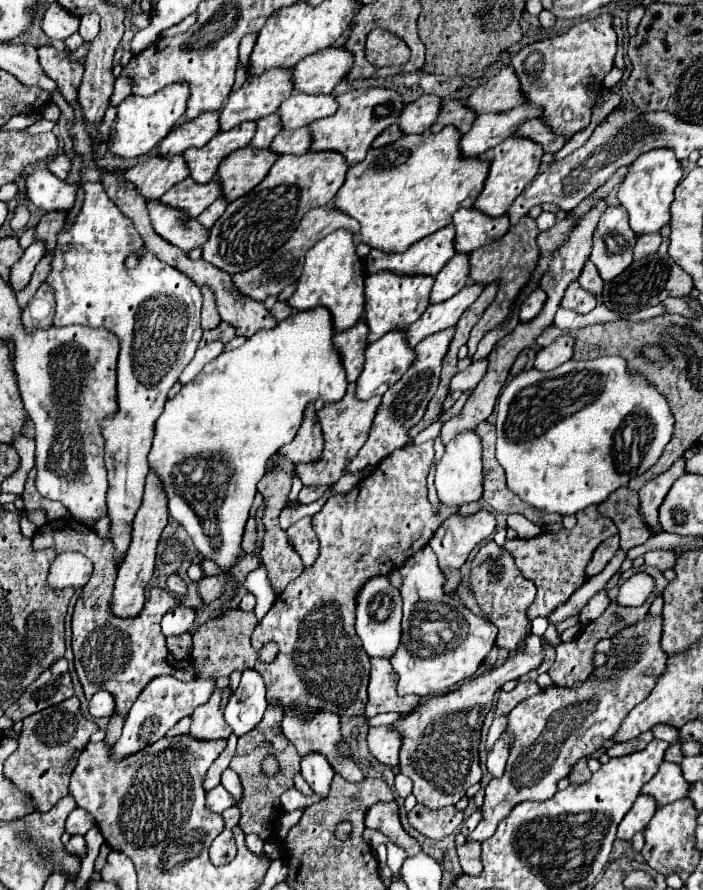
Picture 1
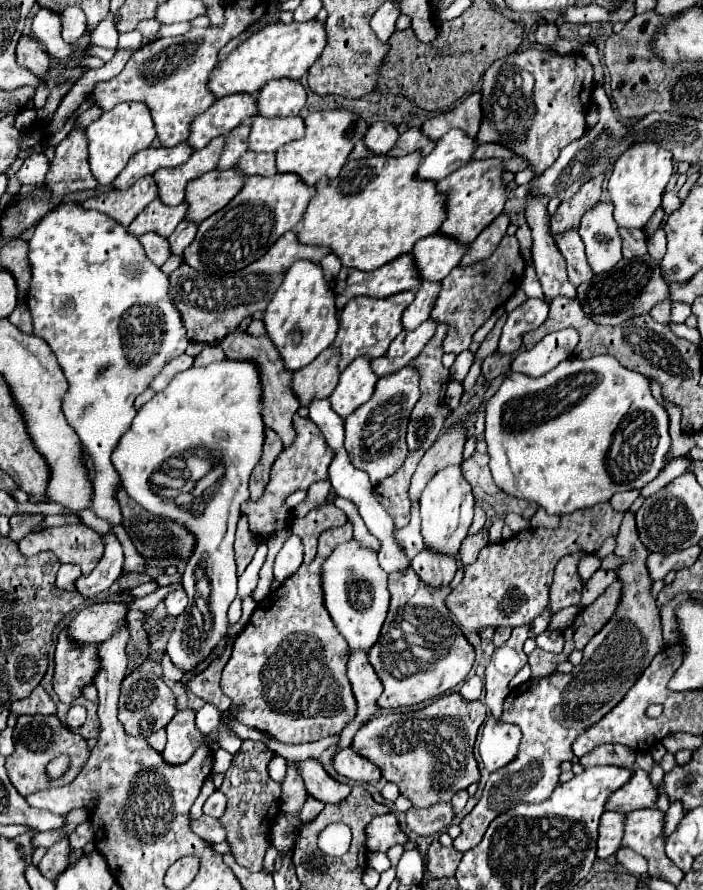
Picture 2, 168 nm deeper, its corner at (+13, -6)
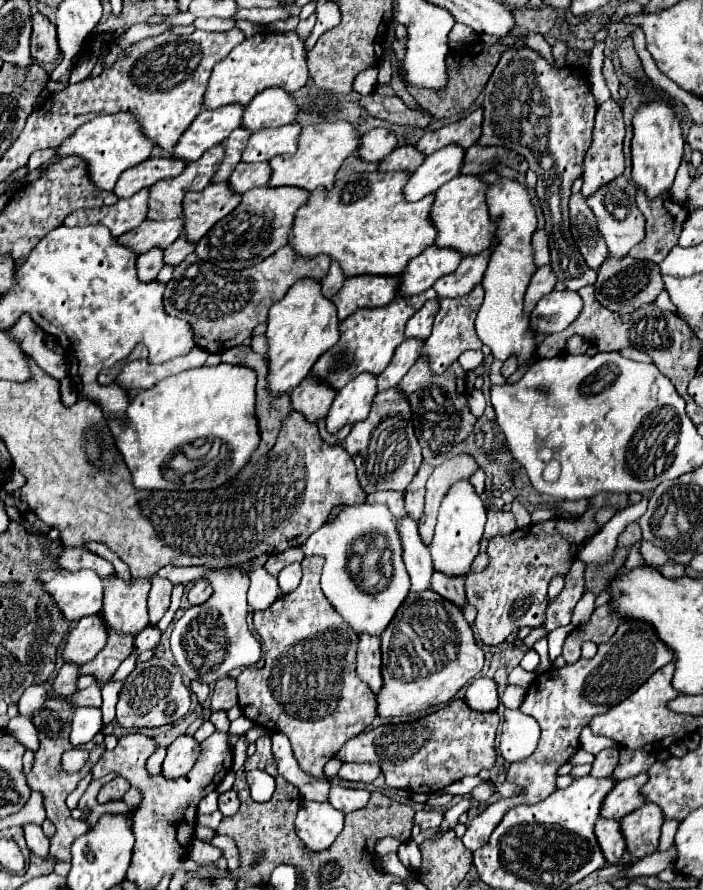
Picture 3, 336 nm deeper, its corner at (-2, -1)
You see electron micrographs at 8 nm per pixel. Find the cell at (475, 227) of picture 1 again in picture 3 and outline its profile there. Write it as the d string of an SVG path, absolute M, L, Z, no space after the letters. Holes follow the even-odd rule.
M429 246L419 256L415 256L401 272L397 296L413 296L425 292L437 278L455 272L461 260L463 258L455 250L439 250L435 246Z

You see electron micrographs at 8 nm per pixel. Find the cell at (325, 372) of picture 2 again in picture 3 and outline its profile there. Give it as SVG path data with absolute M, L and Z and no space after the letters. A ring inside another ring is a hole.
M305 378L293 392L291 392L291 408L295 412L301 412L307 422L317 422L327 416L331 402L335 398L335 390L321 384L319 380Z

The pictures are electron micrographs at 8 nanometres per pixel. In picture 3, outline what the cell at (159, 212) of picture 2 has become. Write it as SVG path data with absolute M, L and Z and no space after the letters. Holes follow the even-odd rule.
M175 218L167 222L145 220L135 230L119 236L117 240L121 242L121 246L129 246L131 250L135 250L135 254L145 254L155 246L165 250L181 236L181 232L183 232L183 218Z

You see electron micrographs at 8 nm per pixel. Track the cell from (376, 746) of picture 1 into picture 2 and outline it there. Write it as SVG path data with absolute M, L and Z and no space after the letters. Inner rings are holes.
M352 747L338 751L338 755L334 757L334 769L340 775L360 783L374 783L382 777L380 769L374 763L368 763L368 759L360 759L360 755L352 751Z

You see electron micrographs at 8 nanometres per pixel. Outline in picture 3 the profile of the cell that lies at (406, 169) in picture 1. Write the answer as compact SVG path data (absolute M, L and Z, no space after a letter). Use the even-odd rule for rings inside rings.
M371 172L371 174L349 174L333 184L331 190L313 190L309 200L297 210L289 246L297 256L303 258L315 258L317 254L327 254L331 260L339 262L343 274L347 278L359 276L359 274L373 274L373 276L399 276L403 272L403 266L415 254L421 254L427 246L433 246L437 230L429 222L429 208L433 204L433 194L417 200L407 202L403 198L403 186L407 182L407 172Z

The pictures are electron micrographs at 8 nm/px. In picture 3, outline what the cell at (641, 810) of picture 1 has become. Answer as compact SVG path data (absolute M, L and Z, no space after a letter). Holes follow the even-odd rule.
M599 818L599 822L595 822L595 838L599 838L599 848L603 850L605 862L617 864L625 852L625 838L619 830L619 822Z

